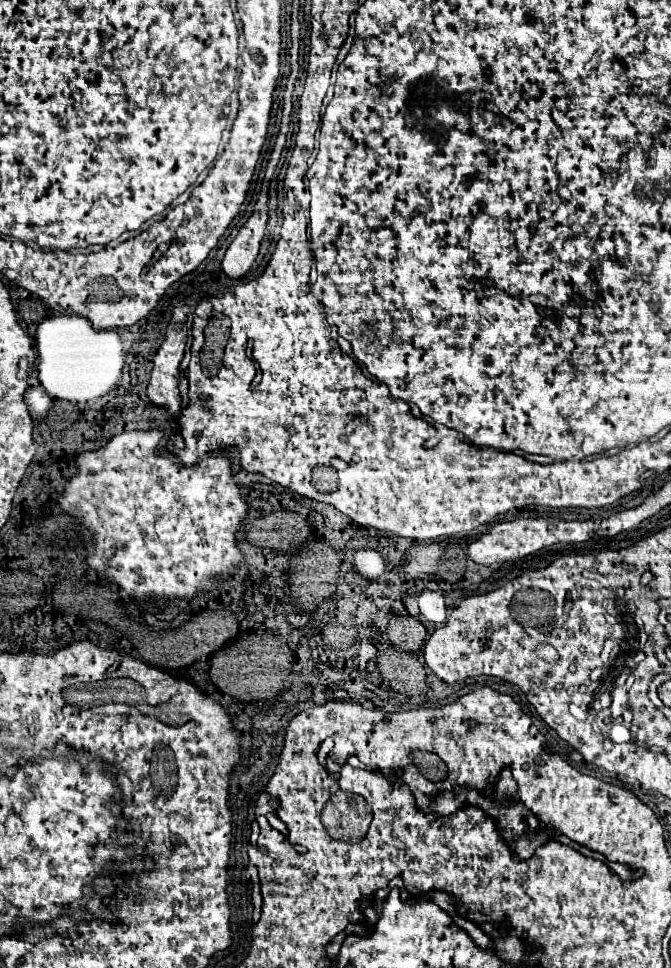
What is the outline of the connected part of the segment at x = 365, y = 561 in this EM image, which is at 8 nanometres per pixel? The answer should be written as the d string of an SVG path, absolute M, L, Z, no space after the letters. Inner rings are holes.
M375 550L355 551L351 568L357 576L365 580L375 580L387 570L387 562L381 554Z

